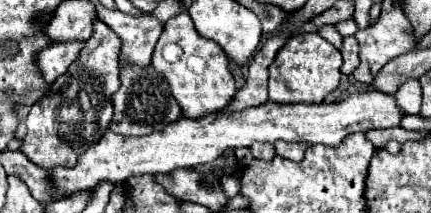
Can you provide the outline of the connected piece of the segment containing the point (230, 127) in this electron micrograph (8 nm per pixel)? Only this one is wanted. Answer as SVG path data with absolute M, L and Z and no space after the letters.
M367 91L361 95L351 95L337 103L329 103L329 105L327 103L279 105L279 103L267 101L259 107L249 107L243 111L213 113L199 121L183 117L181 121L165 127L165 131L153 133L149 137L121 139L121 135L113 135L111 131L107 131L99 139L99 143L89 147L79 157L73 169L57 167L57 171L51 171L53 197L57 195L67 197L75 191L91 189L99 181L121 183L133 175L143 175L143 173L157 175L157 173L171 173L181 167L205 165L205 163L215 161L229 149L251 147L253 141L275 143L281 139L287 143L307 143L307 145L321 143L321 145L337 147L351 133L397 127L401 119L403 119L403 111L397 107L393 95L387 95L381 91Z

